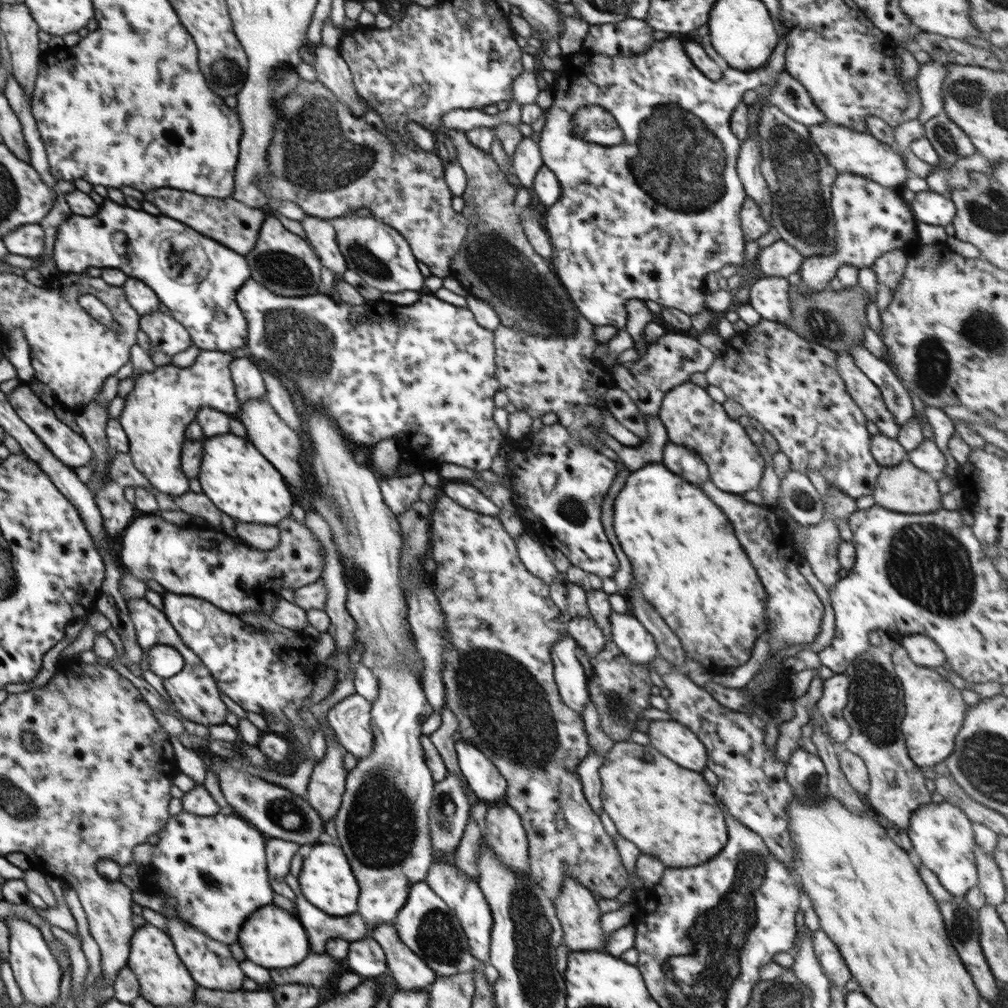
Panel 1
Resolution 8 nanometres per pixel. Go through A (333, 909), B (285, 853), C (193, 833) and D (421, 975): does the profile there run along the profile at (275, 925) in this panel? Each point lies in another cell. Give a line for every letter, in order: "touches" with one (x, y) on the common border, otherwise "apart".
A: apart
B: apart
C: touches (248, 917)
D: apart

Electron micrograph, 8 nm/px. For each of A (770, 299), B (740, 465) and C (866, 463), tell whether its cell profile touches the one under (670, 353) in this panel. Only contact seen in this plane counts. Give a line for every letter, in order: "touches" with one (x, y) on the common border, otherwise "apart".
A: apart
B: touches (666, 392)
C: touches (710, 365)

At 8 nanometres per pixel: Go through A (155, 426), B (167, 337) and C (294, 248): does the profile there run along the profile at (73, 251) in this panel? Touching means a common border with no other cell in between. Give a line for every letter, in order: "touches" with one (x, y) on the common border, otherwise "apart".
A: touches (214, 350)
B: touches (183, 325)
C: touches (247, 265)

